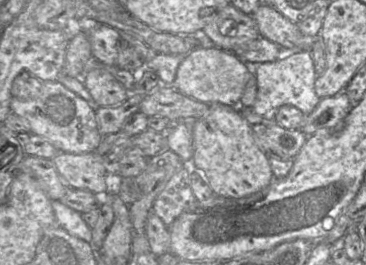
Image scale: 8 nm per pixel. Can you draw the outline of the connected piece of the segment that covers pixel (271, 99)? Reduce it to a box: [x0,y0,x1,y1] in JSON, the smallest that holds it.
[244,51,320,120]

